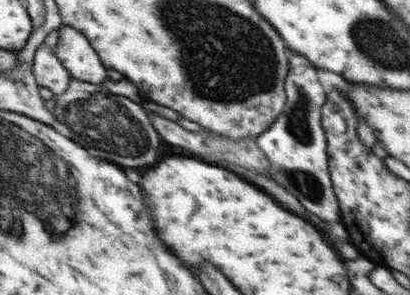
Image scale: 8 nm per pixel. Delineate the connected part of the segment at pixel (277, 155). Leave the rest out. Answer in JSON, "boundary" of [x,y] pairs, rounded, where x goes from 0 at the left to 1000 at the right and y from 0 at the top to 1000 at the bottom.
{"boundary":[[[710,193],[710,261],[700,261],[698,369],[632,471],[637,505],[651,519],[671,620],[700,641],[739,702],[793,749],[827,742],[827,695],[817,668],[800,573],[798,478],[783,424],[783,363],[793,349],[793,302],[773,261],[768,220],[739,193]]]}

